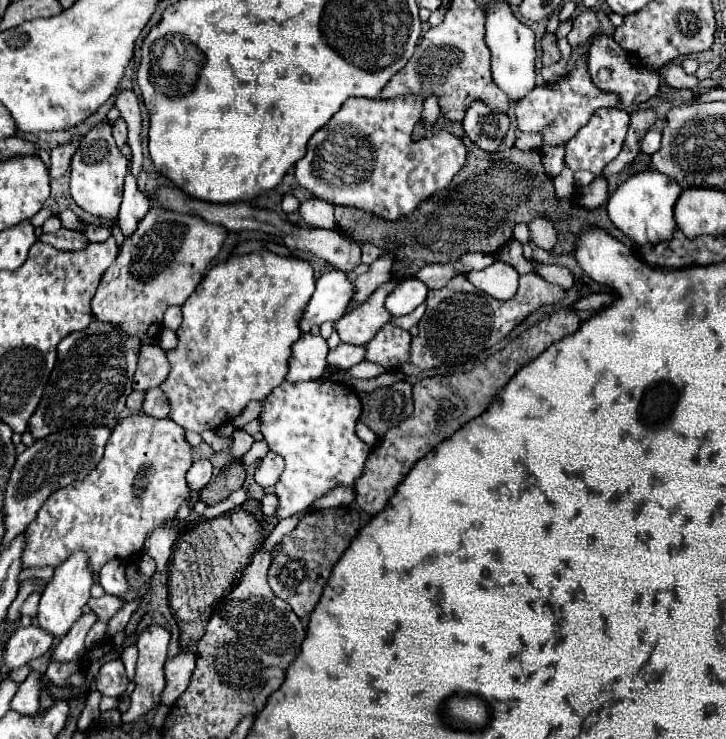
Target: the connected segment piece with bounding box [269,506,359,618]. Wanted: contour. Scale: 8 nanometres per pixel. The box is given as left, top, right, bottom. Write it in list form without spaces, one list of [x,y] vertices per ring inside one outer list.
[[[353,506],[307,512],[299,520],[297,528],[283,538],[281,548],[275,552],[273,564],[269,568],[269,586],[273,594],[285,600],[299,618],[313,612],[335,562],[359,532],[359,516],[349,508]]]

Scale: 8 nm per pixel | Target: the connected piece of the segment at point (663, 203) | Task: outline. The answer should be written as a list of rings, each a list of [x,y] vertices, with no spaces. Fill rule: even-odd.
[[[645,170],[633,174],[615,190],[615,194],[607,202],[607,212],[611,222],[629,238],[633,238],[637,246],[657,244],[673,236],[673,230],[677,226],[673,218],[673,206],[679,194],[681,188],[675,184],[675,180],[669,180],[669,176],[661,176],[661,172]]]

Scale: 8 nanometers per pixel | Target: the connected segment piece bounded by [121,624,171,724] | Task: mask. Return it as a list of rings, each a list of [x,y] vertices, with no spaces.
[[[153,624],[145,628],[135,646],[139,648],[139,660],[135,670],[135,692],[131,694],[131,706],[127,712],[121,712],[123,722],[135,722],[143,714],[147,714],[151,708],[159,704],[159,694],[165,688],[165,676],[163,666],[167,658],[167,646],[169,646],[171,634],[161,628],[159,624]]]

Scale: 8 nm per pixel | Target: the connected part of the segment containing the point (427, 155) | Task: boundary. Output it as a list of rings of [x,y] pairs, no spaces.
[[[401,96],[401,98],[397,98],[397,100],[357,100],[357,98],[349,98],[349,100],[341,106],[341,110],[339,110],[321,130],[317,130],[317,132],[311,136],[311,140],[307,142],[307,154],[295,164],[295,178],[297,178],[297,182],[299,182],[303,188],[307,188],[309,192],[313,192],[313,196],[317,196],[317,198],[321,198],[321,200],[325,200],[325,202],[361,208],[361,210],[371,212],[371,214],[377,214],[377,216],[381,216],[381,218],[385,218],[385,220],[399,220],[401,216],[413,212],[423,200],[427,200],[429,196],[433,196],[435,192],[439,192],[441,188],[445,188],[445,186],[453,180],[453,176],[455,176],[455,174],[461,170],[461,166],[465,164],[465,154],[467,154],[463,142],[461,142],[457,136],[451,136],[449,132],[435,132],[435,134],[431,134],[431,136],[427,136],[427,138],[423,138],[423,140],[419,140],[419,142],[413,142],[411,134],[413,134],[415,124],[421,120],[421,110],[423,110],[423,102],[421,102],[419,98],[415,98],[415,96]]]

